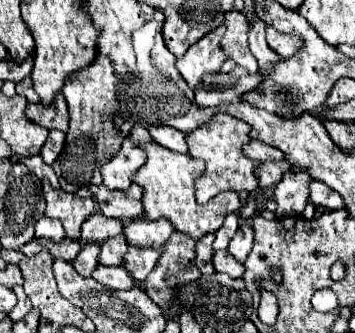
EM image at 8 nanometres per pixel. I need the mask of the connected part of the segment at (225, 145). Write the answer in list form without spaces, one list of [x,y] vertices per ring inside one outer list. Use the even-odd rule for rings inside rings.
[[[217,113],[211,117],[209,123],[189,133],[189,155],[205,161],[205,173],[197,181],[197,195],[195,195],[197,203],[207,203],[221,191],[249,191],[251,193],[259,187],[259,179],[255,175],[257,161],[243,155],[243,145],[251,141],[249,131],[251,131],[249,123],[227,113]]]

